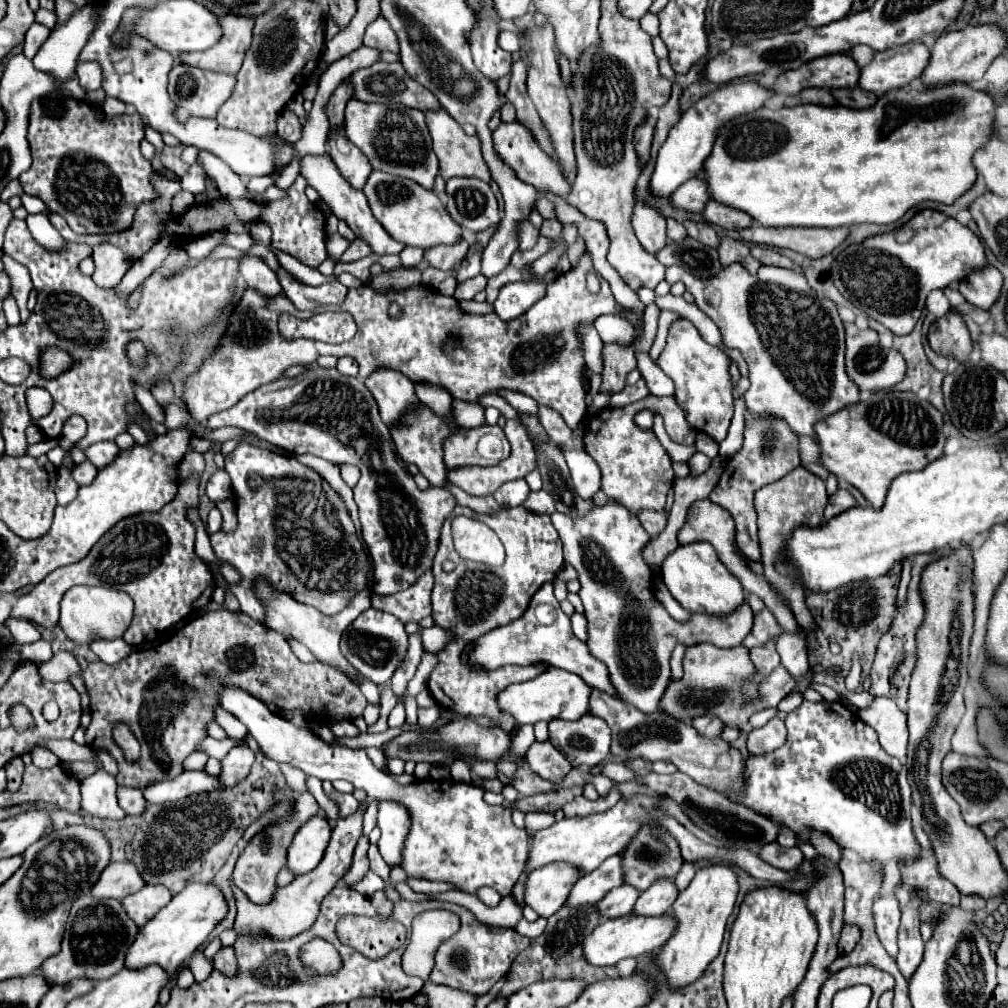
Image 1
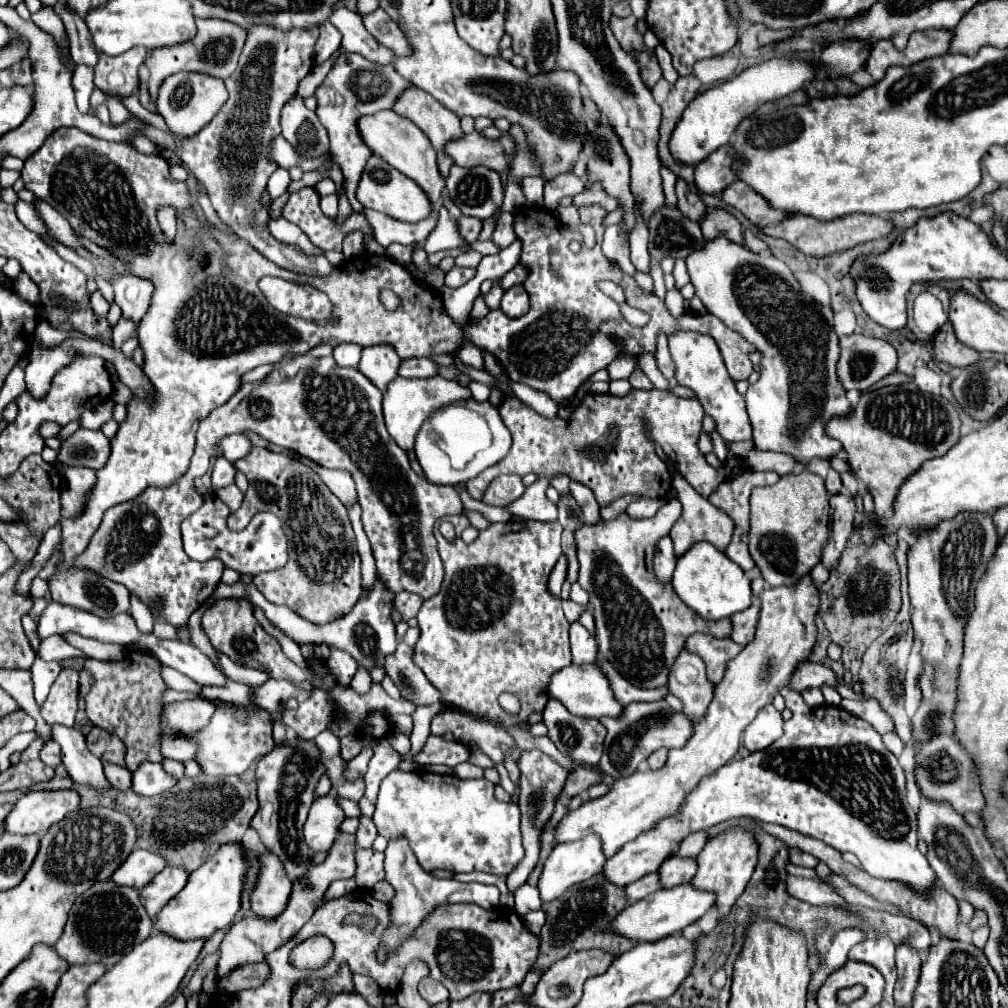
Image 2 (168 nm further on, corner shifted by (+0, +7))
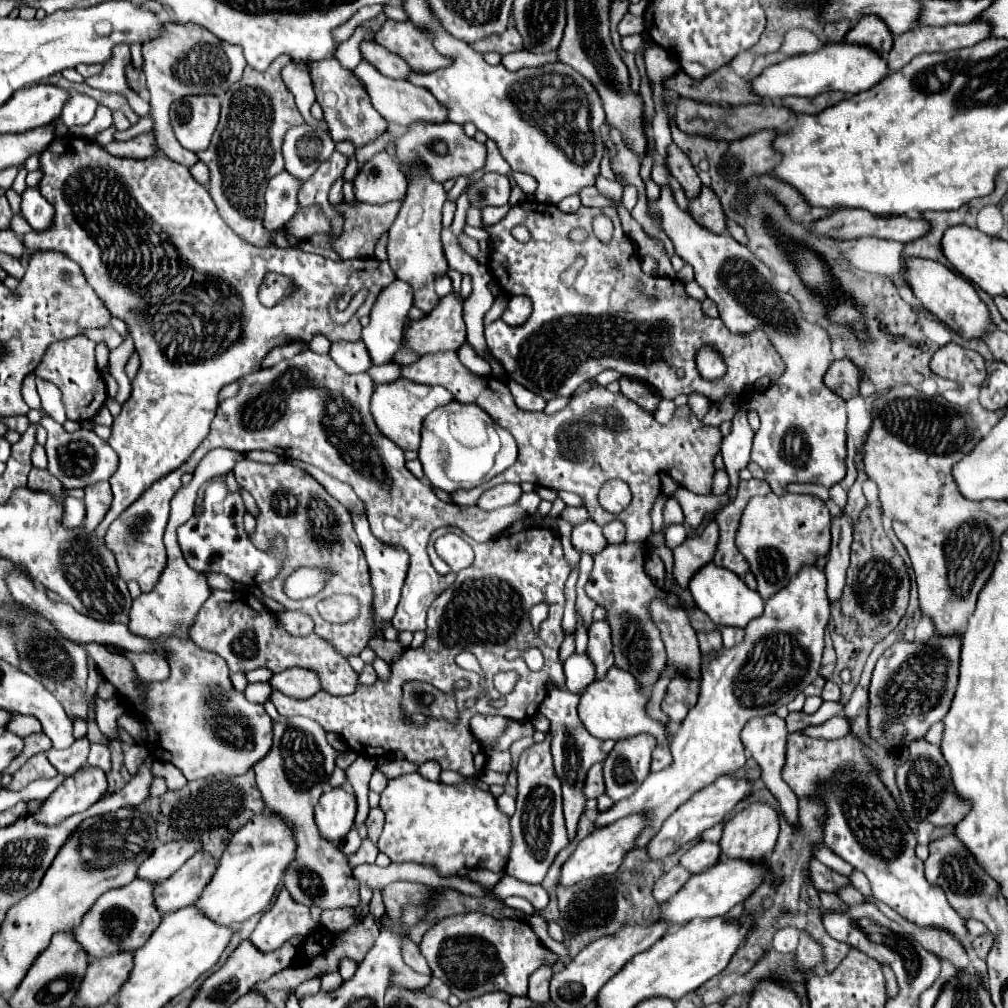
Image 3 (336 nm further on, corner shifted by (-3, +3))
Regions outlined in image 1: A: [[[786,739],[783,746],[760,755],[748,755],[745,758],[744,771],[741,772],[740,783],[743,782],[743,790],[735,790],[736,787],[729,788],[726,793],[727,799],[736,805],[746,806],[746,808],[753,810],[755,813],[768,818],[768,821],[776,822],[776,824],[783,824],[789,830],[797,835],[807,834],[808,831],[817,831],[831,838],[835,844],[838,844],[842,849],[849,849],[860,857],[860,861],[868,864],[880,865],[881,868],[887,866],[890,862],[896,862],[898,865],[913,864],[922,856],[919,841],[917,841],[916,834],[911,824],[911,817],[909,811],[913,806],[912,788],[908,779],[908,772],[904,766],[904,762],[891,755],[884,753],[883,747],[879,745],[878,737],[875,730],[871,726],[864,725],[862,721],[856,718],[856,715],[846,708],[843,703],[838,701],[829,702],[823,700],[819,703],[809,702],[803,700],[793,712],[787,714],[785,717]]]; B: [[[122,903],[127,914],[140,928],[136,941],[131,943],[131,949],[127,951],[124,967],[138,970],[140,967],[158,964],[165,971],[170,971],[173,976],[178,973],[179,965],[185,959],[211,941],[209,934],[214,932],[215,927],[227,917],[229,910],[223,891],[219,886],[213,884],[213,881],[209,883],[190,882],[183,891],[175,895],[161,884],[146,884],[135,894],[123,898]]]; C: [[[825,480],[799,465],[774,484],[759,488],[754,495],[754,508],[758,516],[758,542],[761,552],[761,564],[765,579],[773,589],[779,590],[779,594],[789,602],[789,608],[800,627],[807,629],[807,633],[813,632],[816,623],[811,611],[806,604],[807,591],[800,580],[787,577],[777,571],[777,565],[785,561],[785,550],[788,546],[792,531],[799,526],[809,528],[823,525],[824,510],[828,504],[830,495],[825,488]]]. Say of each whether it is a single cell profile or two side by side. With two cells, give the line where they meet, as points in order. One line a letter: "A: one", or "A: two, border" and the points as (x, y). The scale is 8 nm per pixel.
A: one
B: two, border (174, 895), (157, 912), (140, 928)
C: one

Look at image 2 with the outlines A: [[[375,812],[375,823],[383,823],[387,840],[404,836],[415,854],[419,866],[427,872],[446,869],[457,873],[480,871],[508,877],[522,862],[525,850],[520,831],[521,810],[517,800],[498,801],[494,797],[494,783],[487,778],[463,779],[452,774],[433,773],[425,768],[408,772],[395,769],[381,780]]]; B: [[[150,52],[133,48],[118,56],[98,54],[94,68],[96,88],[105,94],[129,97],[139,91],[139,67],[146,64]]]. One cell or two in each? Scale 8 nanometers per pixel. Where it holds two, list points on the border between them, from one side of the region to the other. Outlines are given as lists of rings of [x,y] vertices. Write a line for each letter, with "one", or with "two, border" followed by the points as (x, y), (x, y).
A: one
B: one

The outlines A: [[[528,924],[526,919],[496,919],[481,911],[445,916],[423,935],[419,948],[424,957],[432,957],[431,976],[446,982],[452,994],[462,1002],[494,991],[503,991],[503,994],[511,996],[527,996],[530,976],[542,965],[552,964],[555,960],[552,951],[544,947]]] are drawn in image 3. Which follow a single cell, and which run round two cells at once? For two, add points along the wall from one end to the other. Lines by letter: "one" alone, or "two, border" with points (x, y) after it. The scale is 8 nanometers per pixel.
A: one

